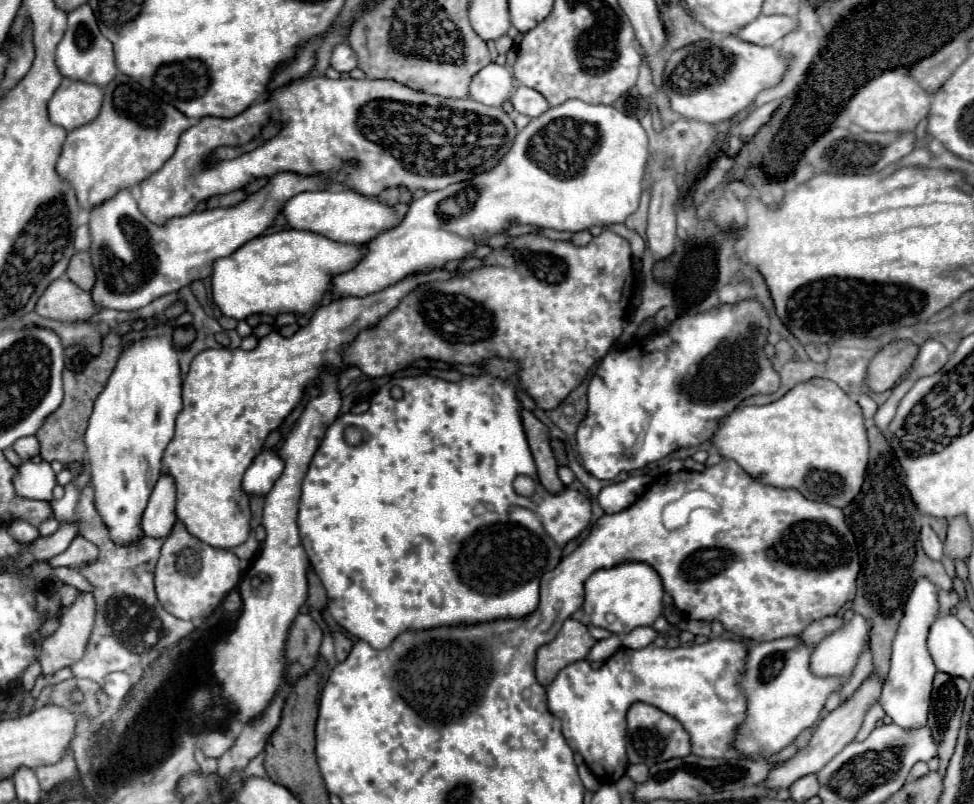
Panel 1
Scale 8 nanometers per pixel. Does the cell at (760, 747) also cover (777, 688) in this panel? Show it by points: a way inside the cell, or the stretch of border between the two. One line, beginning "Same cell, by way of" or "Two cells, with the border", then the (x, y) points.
Same cell, by way of (772, 732)

